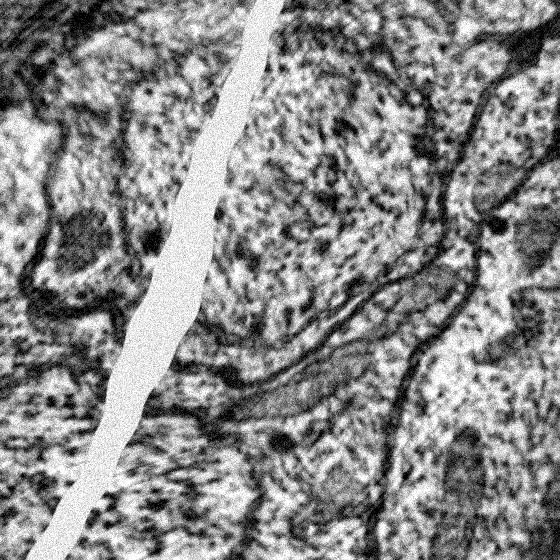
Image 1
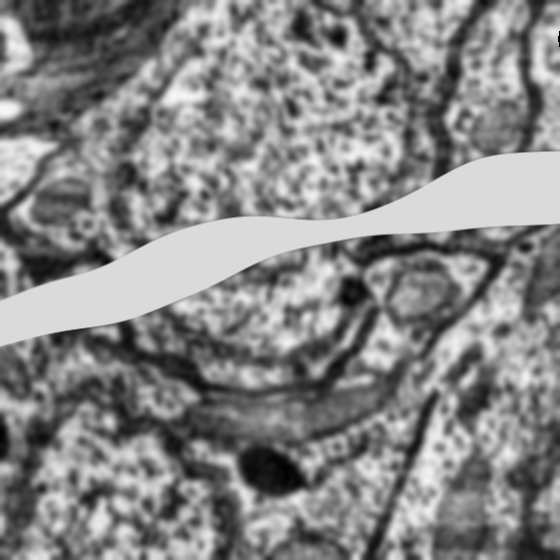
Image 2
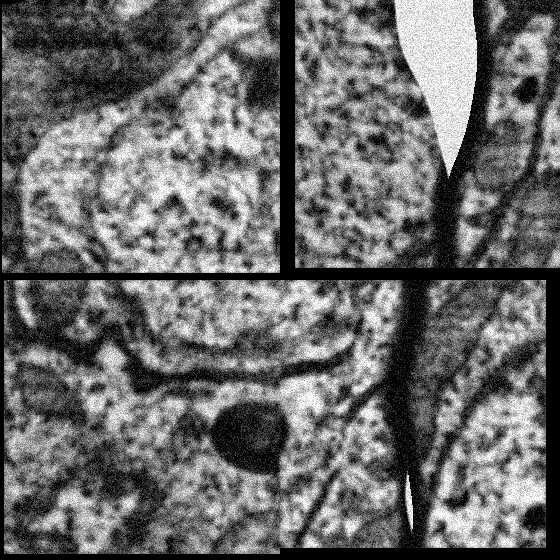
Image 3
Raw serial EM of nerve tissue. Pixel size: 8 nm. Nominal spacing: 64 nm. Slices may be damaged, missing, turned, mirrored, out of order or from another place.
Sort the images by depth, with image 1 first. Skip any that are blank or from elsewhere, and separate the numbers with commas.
1, 2, 3

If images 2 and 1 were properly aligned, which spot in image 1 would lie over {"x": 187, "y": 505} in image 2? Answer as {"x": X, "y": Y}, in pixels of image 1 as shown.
{"x": 197, "y": 473}

